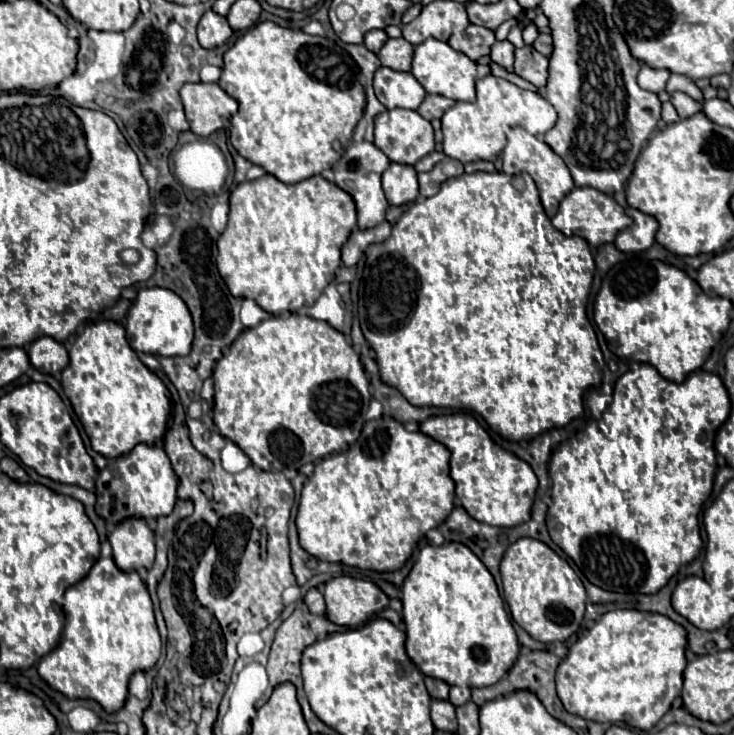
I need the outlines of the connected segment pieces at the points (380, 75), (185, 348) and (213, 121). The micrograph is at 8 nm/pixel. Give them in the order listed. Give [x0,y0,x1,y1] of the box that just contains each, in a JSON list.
[[373,67,427,109],[127,287,193,357],[181,83,237,137]]

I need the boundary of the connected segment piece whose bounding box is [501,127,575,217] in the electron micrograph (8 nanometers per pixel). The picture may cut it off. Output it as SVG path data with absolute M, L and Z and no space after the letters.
M513 127L509 131L507 145L505 145L503 153L501 153L501 159L503 159L503 171L507 175L511 175L511 173L529 173L533 177L533 181L537 183L541 203L543 203L543 209L545 209L547 217L555 215L563 195L567 195L567 191L571 191L575 187L573 179L571 179L571 173L569 173L567 165L563 163L563 159L559 155L555 155L547 143L543 143L539 137L529 135L521 127Z

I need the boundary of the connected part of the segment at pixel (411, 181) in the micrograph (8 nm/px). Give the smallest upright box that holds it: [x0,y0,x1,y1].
[383,163,419,207]

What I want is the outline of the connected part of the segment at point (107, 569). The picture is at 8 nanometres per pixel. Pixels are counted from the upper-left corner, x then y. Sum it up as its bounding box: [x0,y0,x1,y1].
[37,557,161,713]

